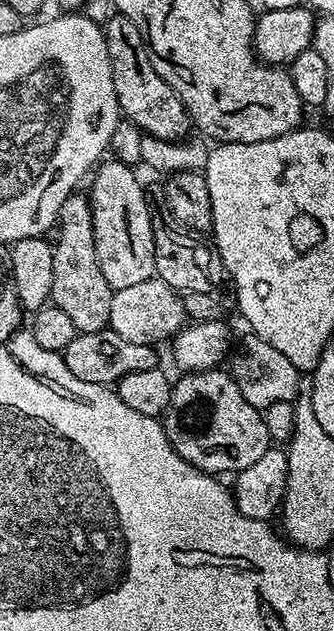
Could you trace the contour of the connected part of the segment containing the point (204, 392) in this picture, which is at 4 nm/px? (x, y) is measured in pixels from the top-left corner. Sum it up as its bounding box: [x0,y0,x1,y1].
[169,367,273,475]

